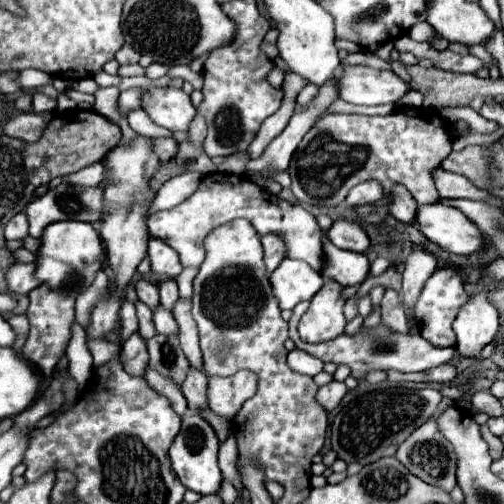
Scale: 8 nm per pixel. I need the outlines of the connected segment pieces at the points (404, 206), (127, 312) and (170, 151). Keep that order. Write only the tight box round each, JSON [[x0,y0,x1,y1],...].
[[391,185,419,223],[121,301,137,339],[151,137,177,161]]

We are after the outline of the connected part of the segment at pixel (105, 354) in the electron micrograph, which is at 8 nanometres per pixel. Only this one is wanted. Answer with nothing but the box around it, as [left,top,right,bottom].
[89,341,117,369]

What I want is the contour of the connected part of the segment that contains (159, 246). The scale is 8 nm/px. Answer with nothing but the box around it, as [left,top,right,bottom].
[147,237,183,279]

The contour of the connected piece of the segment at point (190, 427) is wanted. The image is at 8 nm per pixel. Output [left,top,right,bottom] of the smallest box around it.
[169,415,223,495]

